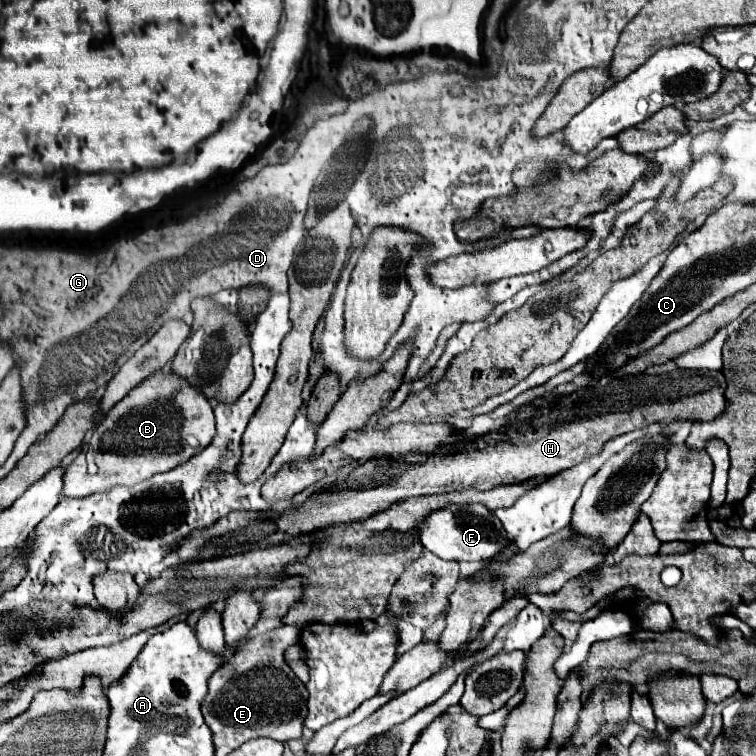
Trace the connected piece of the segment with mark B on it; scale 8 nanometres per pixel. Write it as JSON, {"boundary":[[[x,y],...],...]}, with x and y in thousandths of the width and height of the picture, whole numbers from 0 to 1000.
{"boundary":[[[217,485],[198,499],[193,499],[185,509],[180,509],[164,528],[159,528],[130,560],[130,565],[122,567],[116,583],[106,591],[106,599],[87,615],[85,623],[85,647],[82,655],[87,657],[114,657],[122,652],[143,649],[151,642],[167,642],[175,644],[204,626],[217,626],[238,612],[249,610],[254,602],[267,597],[283,578],[286,562],[283,562],[283,544],[275,528],[254,512],[246,501],[233,496],[225,485]]]}

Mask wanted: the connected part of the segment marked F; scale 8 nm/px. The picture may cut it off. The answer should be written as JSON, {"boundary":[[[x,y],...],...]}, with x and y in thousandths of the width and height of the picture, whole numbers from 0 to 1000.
{"boundary":[[[593,668],[587,673],[569,676],[553,694],[556,718],[574,734],[593,742],[643,742],[661,731],[672,721],[672,708],[661,692],[640,668]]]}

